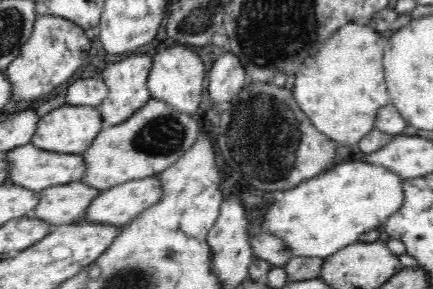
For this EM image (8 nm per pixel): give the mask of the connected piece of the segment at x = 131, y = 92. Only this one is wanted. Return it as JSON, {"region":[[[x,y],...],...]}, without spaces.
{"region":[[[134,55],[134,57],[124,57],[120,62],[114,62],[102,72],[104,83],[108,86],[108,97],[104,99],[100,109],[100,115],[105,126],[119,125],[137,113],[142,105],[150,101],[150,90],[147,88],[148,74],[152,67],[152,56]]]}

